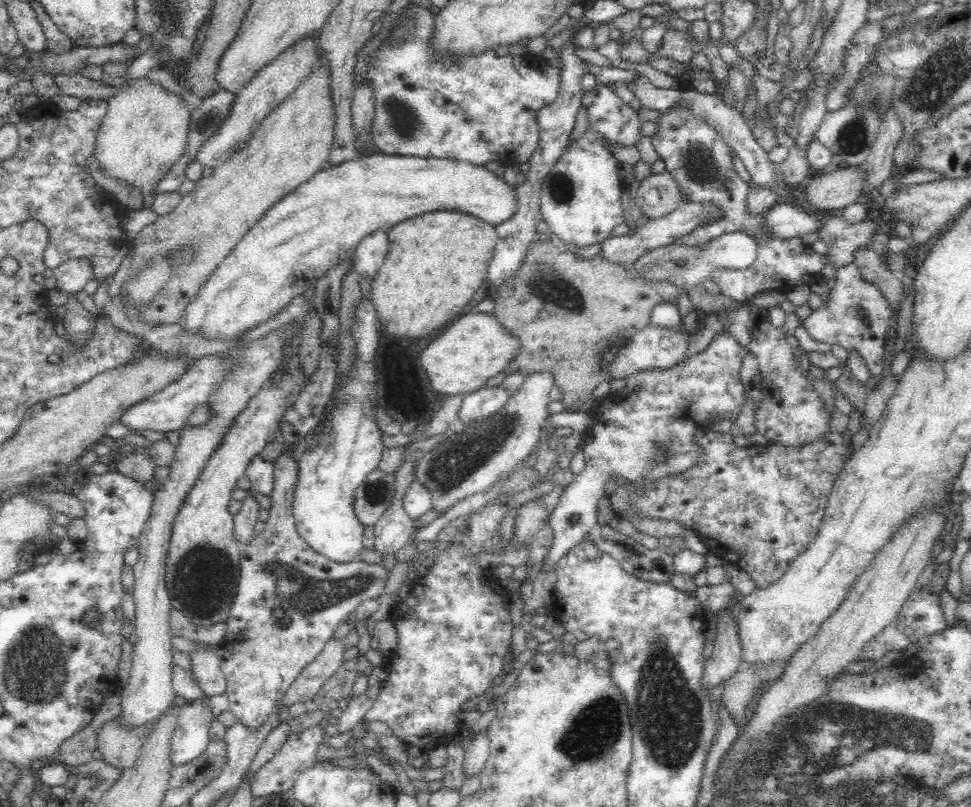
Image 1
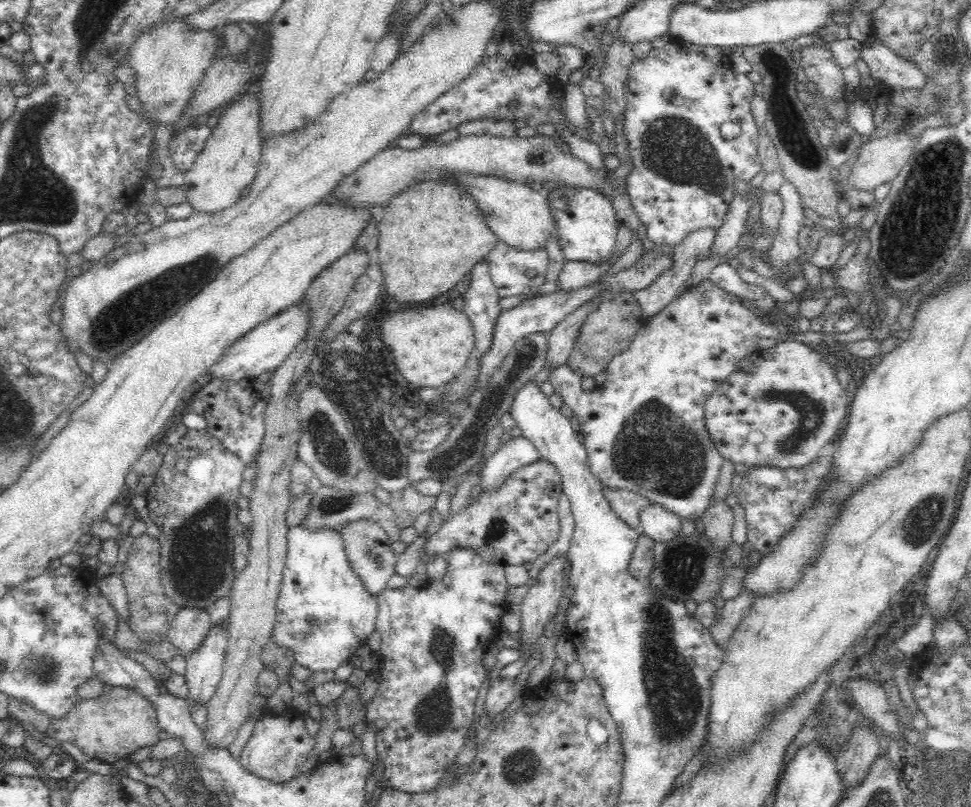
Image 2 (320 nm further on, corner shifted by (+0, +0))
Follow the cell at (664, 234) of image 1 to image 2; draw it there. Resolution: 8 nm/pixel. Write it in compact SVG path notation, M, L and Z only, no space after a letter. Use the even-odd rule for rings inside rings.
M613 256L600 266L578 261L566 261L557 278L557 289L561 292L574 292L590 287L600 274L604 274L618 256Z

